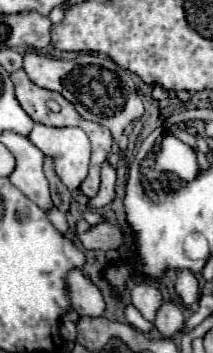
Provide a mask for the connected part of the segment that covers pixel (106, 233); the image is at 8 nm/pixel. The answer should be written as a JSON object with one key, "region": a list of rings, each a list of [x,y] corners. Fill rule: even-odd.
{"region":[[[99,222],[95,226],[91,226],[87,232],[77,234],[75,236],[77,242],[83,248],[101,248],[101,250],[109,250],[109,248],[117,248],[121,246],[121,232],[111,226],[109,222]]]}

